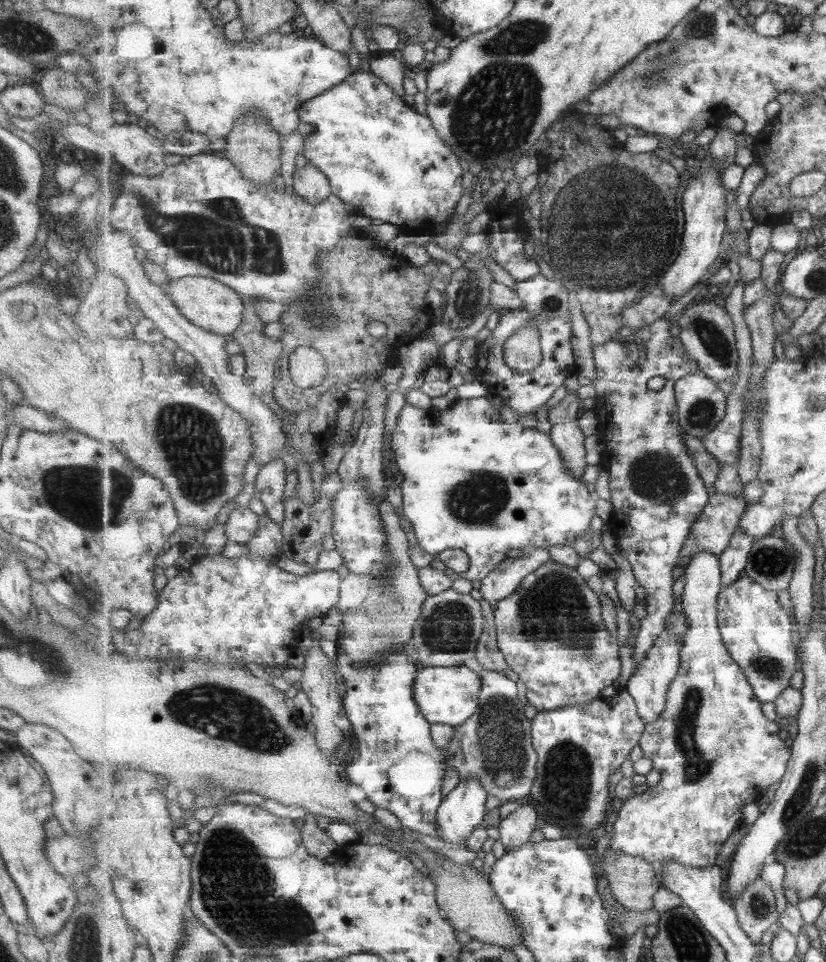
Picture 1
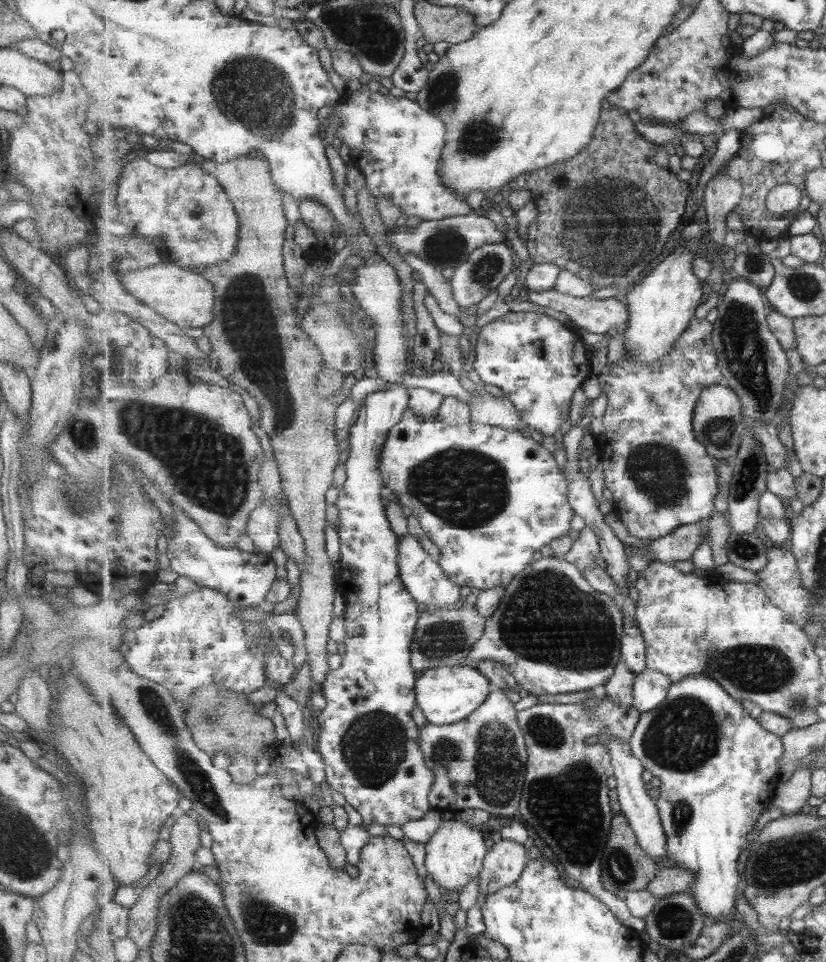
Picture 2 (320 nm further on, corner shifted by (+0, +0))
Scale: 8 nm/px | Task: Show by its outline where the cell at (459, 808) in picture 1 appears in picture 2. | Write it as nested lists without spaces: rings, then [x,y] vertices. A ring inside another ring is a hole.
[[[456,816],[443,822],[440,829],[425,844],[425,867],[432,880],[439,886],[439,890],[463,890],[469,882],[479,880],[484,869],[485,859],[488,856],[485,844],[486,831],[481,827],[471,827],[463,823]]]

